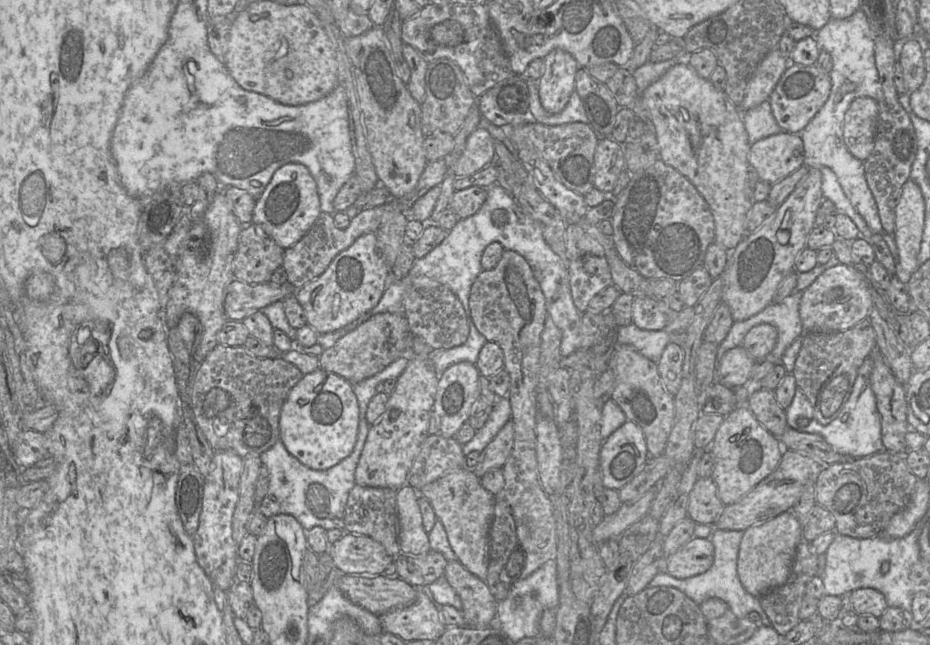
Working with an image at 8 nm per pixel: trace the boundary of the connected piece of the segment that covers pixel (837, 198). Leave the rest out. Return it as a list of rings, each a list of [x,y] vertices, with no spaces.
[[[822,167],[822,194],[824,199],[832,201],[836,207],[836,213],[849,216],[860,231],[860,236],[869,239],[872,230],[868,227],[864,218],[856,211],[851,202],[845,195],[838,182],[835,173],[828,167]]]

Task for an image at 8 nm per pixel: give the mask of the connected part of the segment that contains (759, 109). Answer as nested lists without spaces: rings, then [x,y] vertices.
[[[764,101],[754,108],[741,112],[751,145],[760,139],[782,132],[772,114],[769,101]]]

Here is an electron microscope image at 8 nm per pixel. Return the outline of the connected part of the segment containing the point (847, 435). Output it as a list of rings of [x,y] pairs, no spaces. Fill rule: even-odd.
[[[872,357],[864,360],[858,369],[858,374],[854,382],[852,393],[844,406],[844,409],[829,425],[820,424],[815,418],[814,409],[809,401],[796,407],[797,412],[802,411],[811,420],[810,425],[805,430],[797,431],[810,434],[819,434],[833,448],[835,452],[848,455],[854,459],[872,455],[885,450],[882,443],[880,416],[876,407],[876,398],[870,385],[870,374],[873,368]]]

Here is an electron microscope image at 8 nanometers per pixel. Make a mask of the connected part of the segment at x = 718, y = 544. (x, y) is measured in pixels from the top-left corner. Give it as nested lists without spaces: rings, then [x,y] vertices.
[[[696,523],[694,537],[710,538],[713,543],[714,562],[711,568],[702,574],[686,579],[678,579],[665,571],[661,571],[655,575],[647,587],[674,587],[682,591],[698,605],[701,605],[708,598],[719,598],[729,605],[738,618],[748,618],[748,614],[752,611],[759,614],[765,612],[760,604],[760,598],[748,593],[738,577],[737,561],[743,534],[744,532],[739,530],[714,529],[714,525]]]

